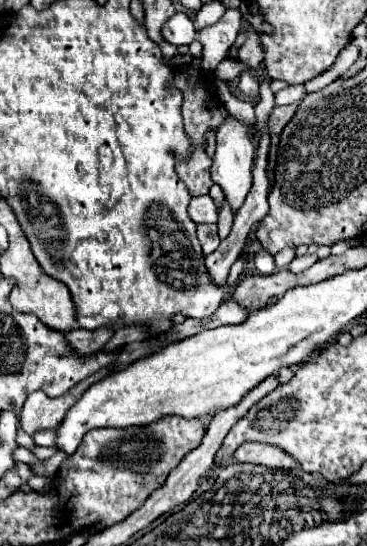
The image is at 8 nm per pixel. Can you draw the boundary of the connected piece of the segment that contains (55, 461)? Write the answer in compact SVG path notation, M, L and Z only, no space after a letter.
M59 451L48 460L39 460L29 465L32 471L34 471L35 475L52 478L57 473L58 468L62 464L62 462L66 460L68 457L69 456L66 453Z

